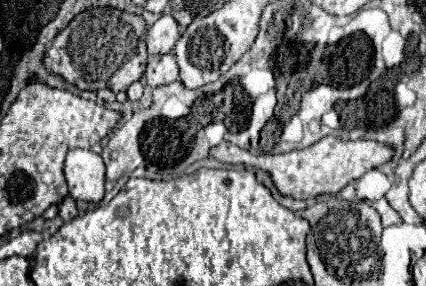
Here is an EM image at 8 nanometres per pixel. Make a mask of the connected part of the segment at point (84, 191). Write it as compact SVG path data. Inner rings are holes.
M74 149L66 155L64 177L74 201L100 203L104 197L104 161L88 149Z

